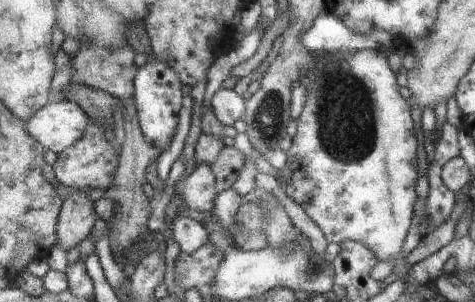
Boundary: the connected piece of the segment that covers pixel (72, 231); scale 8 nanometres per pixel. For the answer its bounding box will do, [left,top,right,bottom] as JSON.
[56,188,98,251]

